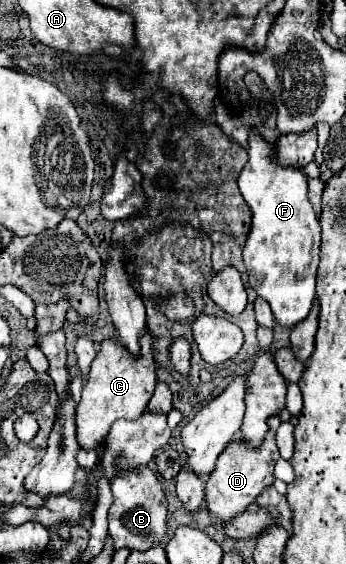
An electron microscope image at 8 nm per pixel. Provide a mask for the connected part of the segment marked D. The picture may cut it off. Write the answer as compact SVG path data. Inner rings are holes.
M272 415L268 419L268 433L264 435L264 441L260 447L252 447L246 441L238 439L232 441L218 457L214 471L206 479L206 503L208 511L214 513L220 521L228 521L236 513L246 511L248 505L256 501L256 497L274 483L274 463L280 459L274 433L280 427L280 417Z

